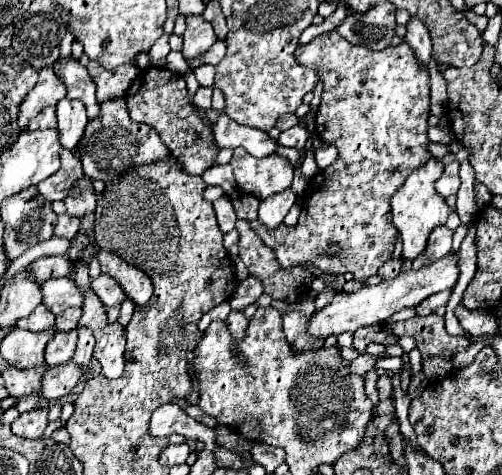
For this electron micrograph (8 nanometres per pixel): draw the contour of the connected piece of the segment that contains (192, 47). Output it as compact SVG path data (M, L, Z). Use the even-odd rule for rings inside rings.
M189 16L187 18L187 30L183 34L183 56L185 60L201 58L217 40L215 30L211 22L207 22L203 16Z

